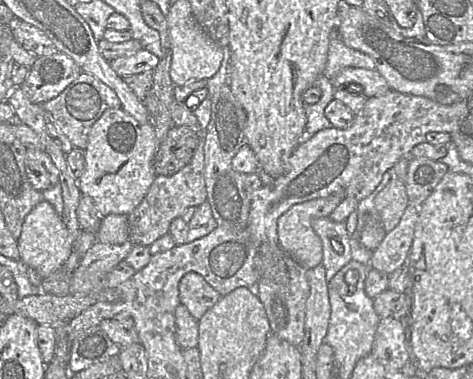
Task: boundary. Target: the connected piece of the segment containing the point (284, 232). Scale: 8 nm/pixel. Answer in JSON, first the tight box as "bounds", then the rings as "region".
{"bounds":[277,193,345,269],"region":[[[335,193],[329,195],[325,198],[319,198],[307,202],[303,202],[300,204],[296,204],[292,206],[289,210],[287,210],[284,214],[282,214],[277,222],[277,234],[278,239],[277,242],[279,246],[300,266],[304,269],[312,269],[321,264],[323,251],[322,251],[322,242],[319,236],[314,232],[312,228],[312,221],[316,218],[327,217],[331,214],[331,212],[345,199],[345,195],[343,193]]]}

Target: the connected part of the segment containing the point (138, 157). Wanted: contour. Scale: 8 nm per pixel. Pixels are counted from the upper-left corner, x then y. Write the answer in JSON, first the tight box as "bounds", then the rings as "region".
{"bounds":[78,108,159,217],"region":[[[122,108],[106,110],[92,125],[78,187],[82,195],[92,198],[101,217],[108,214],[129,216],[139,205],[156,177],[154,160],[159,144],[150,122],[142,124]]]}

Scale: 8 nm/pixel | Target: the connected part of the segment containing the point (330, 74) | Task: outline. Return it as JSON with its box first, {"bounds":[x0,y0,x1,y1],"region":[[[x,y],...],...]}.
{"bounds":[323,30,376,80],"region":[[[335,30],[330,38],[323,76],[332,80],[346,67],[376,70],[375,62],[369,55],[346,46]]]}

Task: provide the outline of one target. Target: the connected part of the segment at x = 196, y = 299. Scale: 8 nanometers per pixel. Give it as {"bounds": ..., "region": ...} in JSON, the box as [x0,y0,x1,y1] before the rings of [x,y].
{"bounds":[178,272,223,320],"region":[[[195,272],[187,273],[181,278],[178,296],[180,304],[184,305],[196,320],[223,297]]]}

